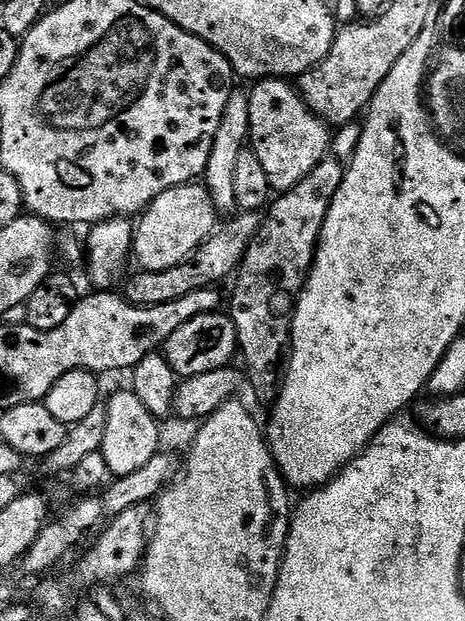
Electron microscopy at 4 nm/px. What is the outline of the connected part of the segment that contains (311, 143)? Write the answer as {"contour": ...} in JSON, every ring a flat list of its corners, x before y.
{"contour":[[263,78,256,84,249,92,249,146,261,161,272,193,282,194,297,186,317,162,328,156,333,132,311,113,294,83,283,78]]}

